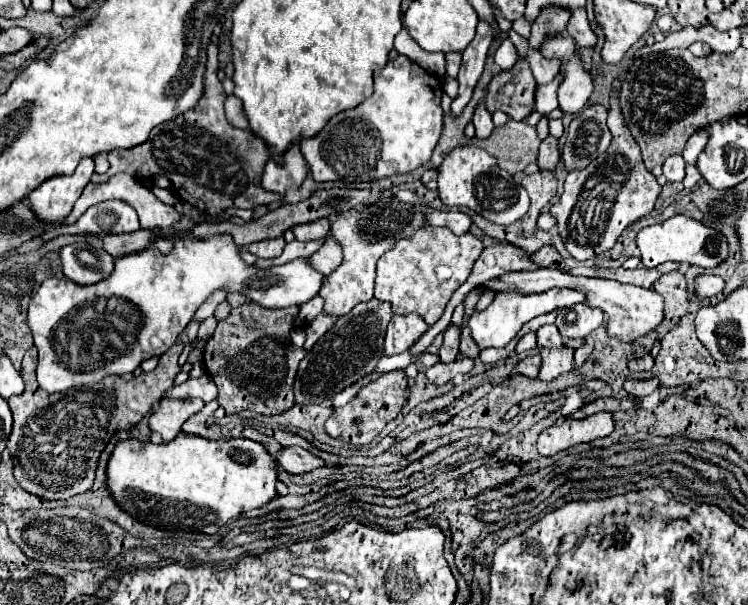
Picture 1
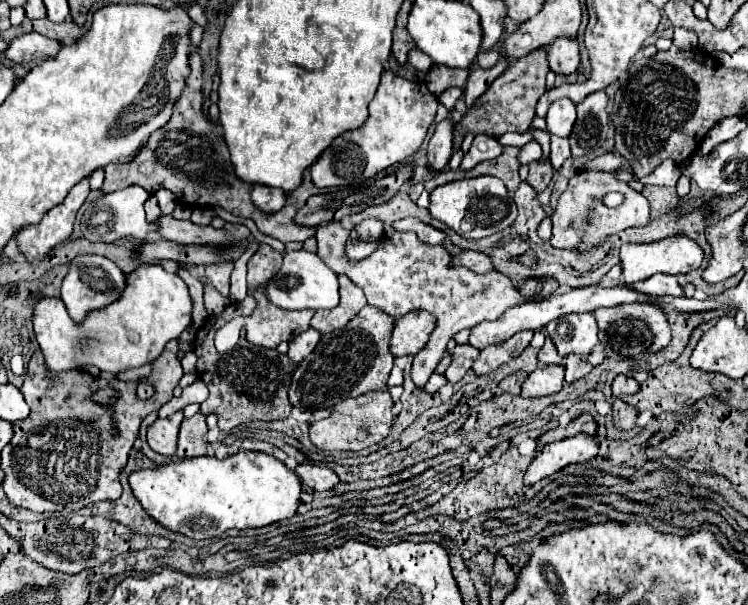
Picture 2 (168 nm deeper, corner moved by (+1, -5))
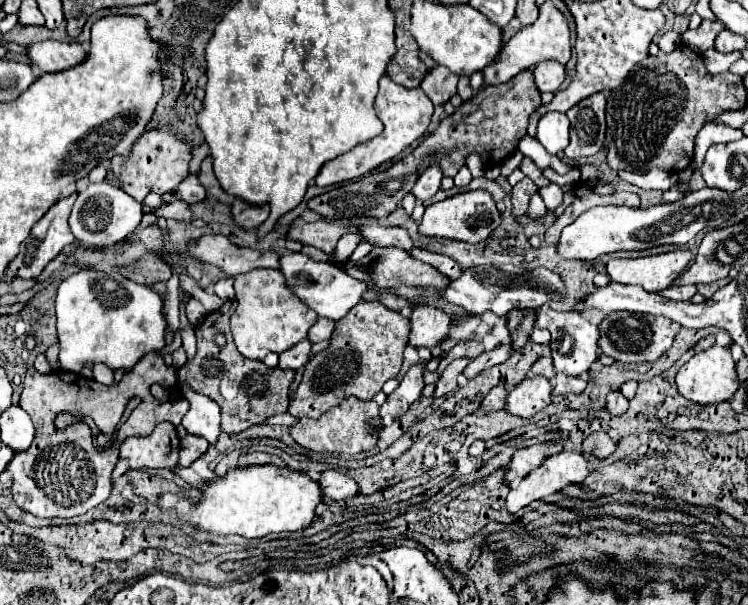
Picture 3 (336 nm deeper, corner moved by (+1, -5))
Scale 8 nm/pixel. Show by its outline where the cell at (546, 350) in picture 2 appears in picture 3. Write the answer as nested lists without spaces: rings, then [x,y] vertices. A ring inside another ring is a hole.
[[[544,356],[544,358],[540,358],[540,360],[536,360],[534,362],[534,366],[532,366],[532,372],[534,374],[540,374],[540,376],[544,376],[544,378],[548,378],[548,380],[552,380],[554,378],[554,366],[552,366],[552,360],[550,360],[550,356]]]

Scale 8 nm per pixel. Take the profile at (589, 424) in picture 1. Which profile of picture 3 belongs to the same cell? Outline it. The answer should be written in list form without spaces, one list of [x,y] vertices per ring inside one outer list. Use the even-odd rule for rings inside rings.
[[[558,452],[544,460],[526,480],[520,480],[506,496],[506,512],[514,514],[526,508],[534,500],[544,500],[546,496],[564,490],[570,484],[582,484],[588,476],[586,458],[576,452]]]

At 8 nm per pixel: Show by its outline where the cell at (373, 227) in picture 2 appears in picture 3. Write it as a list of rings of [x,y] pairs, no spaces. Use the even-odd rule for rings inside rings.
[[[354,234],[342,236],[342,240],[338,240],[338,246],[336,246],[336,250],[334,250],[334,260],[336,260],[338,264],[346,264],[348,258],[350,258],[350,254],[354,252],[354,248],[356,248],[360,242],[362,242],[360,236],[354,236]]]

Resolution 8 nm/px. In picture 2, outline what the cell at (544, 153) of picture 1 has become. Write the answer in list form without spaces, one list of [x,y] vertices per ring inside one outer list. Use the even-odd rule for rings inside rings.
[[[534,160],[528,166],[530,166],[528,184],[532,184],[538,192],[546,190],[546,186],[552,180],[552,164],[550,164],[550,160]]]

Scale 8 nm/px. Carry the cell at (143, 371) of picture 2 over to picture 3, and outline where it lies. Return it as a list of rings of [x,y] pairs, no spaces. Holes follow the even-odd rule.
[[[95,364],[93,366],[93,374],[94,380],[101,384],[111,385],[114,381],[114,372],[112,372],[105,364]]]

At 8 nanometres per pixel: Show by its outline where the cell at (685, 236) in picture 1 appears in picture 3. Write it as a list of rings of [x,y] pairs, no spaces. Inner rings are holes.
[[[686,248],[646,258],[614,258],[608,260],[606,274],[610,282],[640,286],[646,292],[660,292],[674,282],[690,260],[692,254]]]

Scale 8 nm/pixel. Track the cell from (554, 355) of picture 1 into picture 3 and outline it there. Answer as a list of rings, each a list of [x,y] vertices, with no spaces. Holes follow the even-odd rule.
[[[526,376],[518,386],[512,388],[506,400],[506,412],[520,418],[532,418],[536,412],[550,404],[552,386],[544,376]]]

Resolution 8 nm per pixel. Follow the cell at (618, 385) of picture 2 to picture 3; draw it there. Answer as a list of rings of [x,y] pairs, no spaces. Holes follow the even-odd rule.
[[[610,392],[608,398],[606,398],[606,410],[612,414],[612,416],[622,416],[628,408],[628,400],[620,394],[620,392]]]

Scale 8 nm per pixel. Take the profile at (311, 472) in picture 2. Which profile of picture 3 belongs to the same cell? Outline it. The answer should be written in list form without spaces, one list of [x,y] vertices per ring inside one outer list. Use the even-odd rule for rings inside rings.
[[[336,470],[322,472],[320,488],[322,488],[324,496],[328,496],[332,500],[346,500],[346,498],[352,498],[352,496],[360,494],[358,484],[352,478],[348,478],[346,474],[336,472]]]

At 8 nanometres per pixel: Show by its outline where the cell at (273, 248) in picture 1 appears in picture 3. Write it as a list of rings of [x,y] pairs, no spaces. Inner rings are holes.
[[[250,270],[234,278],[234,290],[238,308],[230,318],[230,330],[236,348],[250,360],[262,360],[266,352],[284,352],[306,338],[310,326],[318,320],[316,312],[306,308],[302,300],[286,286],[286,278],[280,270]]]

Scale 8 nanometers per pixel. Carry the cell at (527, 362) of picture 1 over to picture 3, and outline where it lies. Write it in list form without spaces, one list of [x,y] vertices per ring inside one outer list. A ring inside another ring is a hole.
[[[498,386],[498,388],[494,388],[484,400],[482,400],[482,404],[480,404],[480,410],[482,412],[494,412],[494,410],[502,410],[506,404],[506,396],[508,396],[508,392],[506,392],[506,388],[504,386]]]

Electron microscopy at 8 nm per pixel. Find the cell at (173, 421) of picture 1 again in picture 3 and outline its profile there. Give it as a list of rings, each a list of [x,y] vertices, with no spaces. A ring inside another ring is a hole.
[[[160,422],[150,436],[126,440],[118,456],[120,460],[128,460],[130,470],[172,470],[178,464],[178,450],[180,440],[176,428],[170,422]]]

